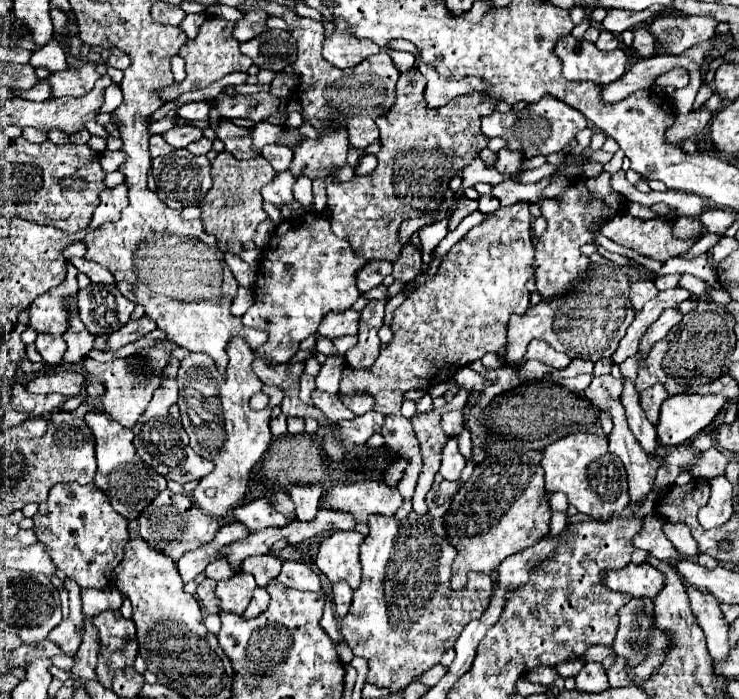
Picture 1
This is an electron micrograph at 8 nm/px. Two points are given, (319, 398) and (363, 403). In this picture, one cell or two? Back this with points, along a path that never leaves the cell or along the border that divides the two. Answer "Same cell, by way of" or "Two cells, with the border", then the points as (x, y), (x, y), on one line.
Two cells, with the border (340, 395), (343, 404), (345, 404), (347, 408), (351, 409), (351, 412), (353, 412), (354, 417)

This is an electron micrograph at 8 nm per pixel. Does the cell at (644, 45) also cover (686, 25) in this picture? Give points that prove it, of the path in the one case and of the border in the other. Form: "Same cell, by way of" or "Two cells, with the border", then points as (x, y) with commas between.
Two cells, with the border (647, 24), (647, 27), (651, 31), (651, 34), (656, 38), (656, 43), (660, 43), (660, 49), (662, 51)

